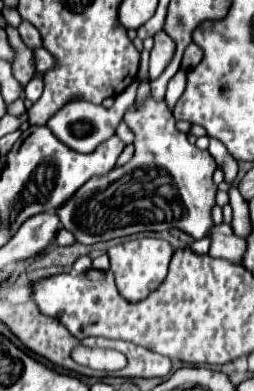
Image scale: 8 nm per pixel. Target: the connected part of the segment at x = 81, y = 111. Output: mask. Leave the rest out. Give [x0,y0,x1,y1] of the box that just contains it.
[48,83,138,153]

